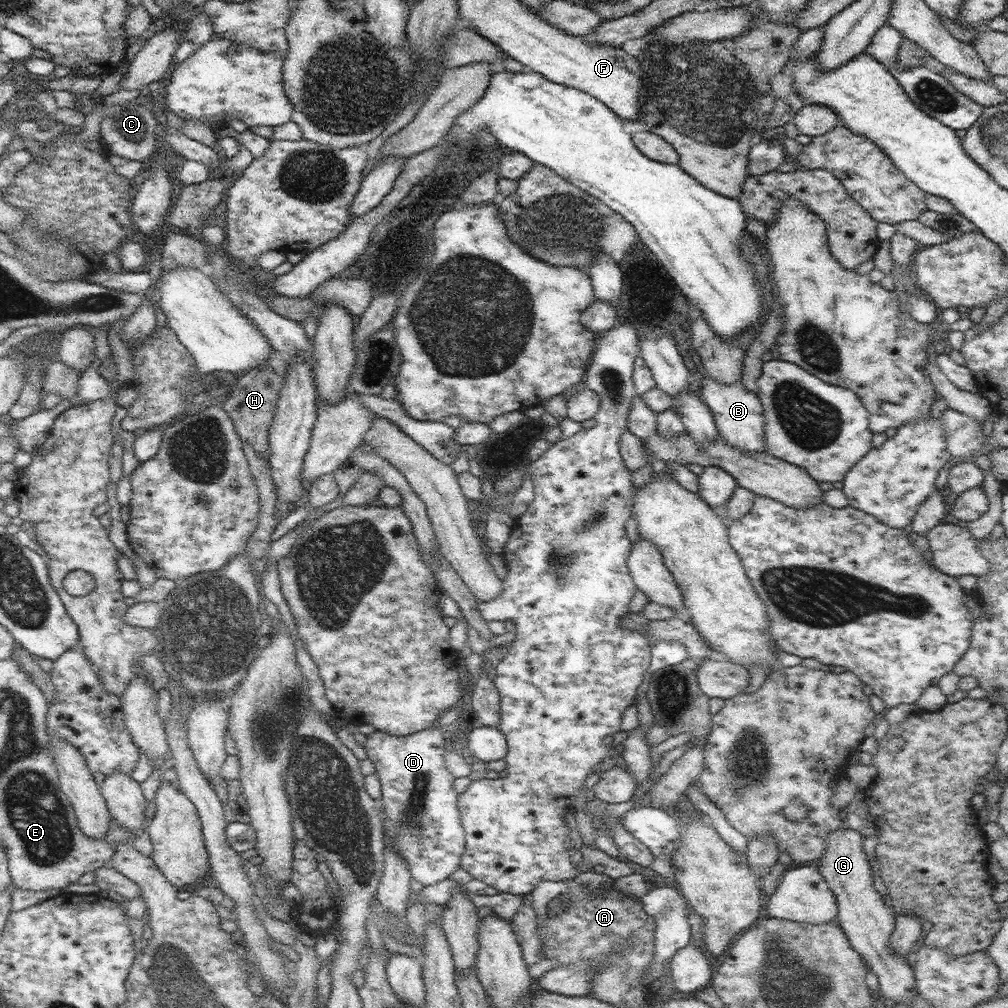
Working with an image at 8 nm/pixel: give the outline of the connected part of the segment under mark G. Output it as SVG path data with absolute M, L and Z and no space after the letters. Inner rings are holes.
M850 827L831 832L825 840L818 869L836 897L840 927L852 948L860 954L870 971L876 974L882 998L888 999L891 1005L909 1002L919 995L915 974L906 957L896 955L897 952L891 947L890 937L895 929L896 916L874 888L872 869L862 845L863 838L860 832Z

